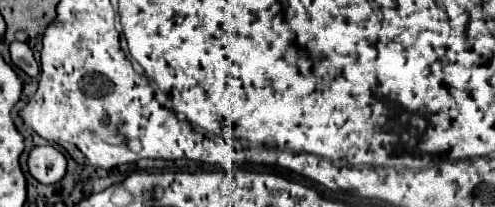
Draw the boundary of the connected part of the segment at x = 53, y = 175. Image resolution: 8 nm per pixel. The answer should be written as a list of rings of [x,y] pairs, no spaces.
[[[41,145],[35,147],[29,153],[29,173],[43,185],[51,185],[63,179],[65,169],[67,169],[67,161],[63,157],[63,153],[59,153],[53,145]]]

